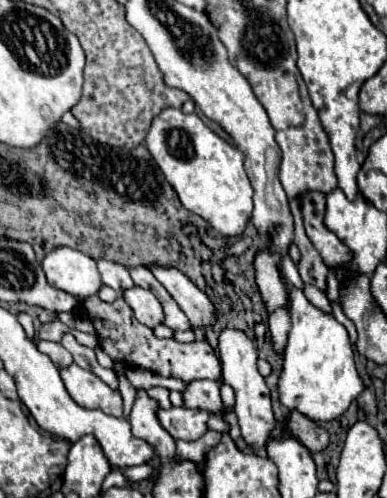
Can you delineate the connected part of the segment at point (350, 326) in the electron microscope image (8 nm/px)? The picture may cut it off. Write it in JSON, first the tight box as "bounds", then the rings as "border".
{"bounds":[332,301,356,345],"border":[[[334,301],[334,303],[332,303],[332,315],[348,329],[348,333],[350,333],[350,343],[354,345],[354,343],[356,343],[356,327],[354,327],[354,323],[344,315],[340,301]]]}

